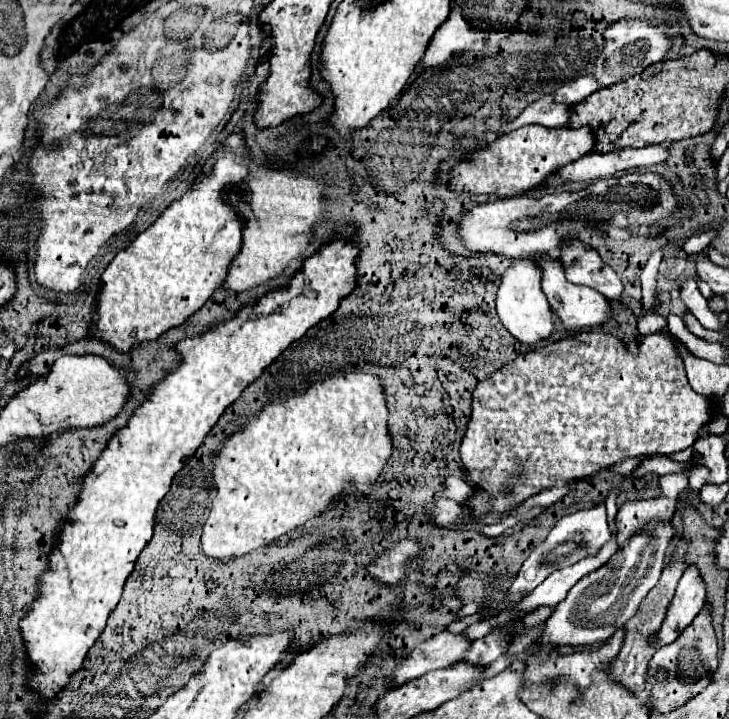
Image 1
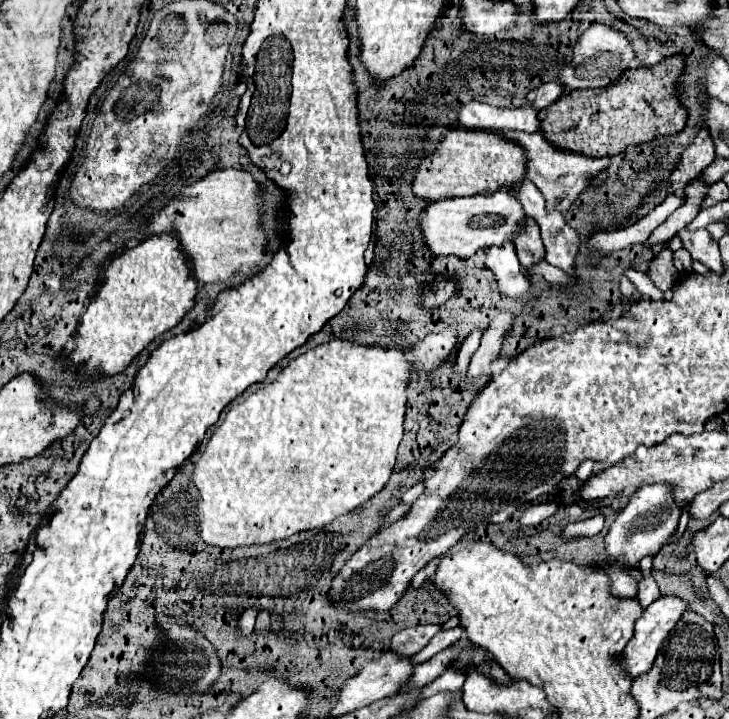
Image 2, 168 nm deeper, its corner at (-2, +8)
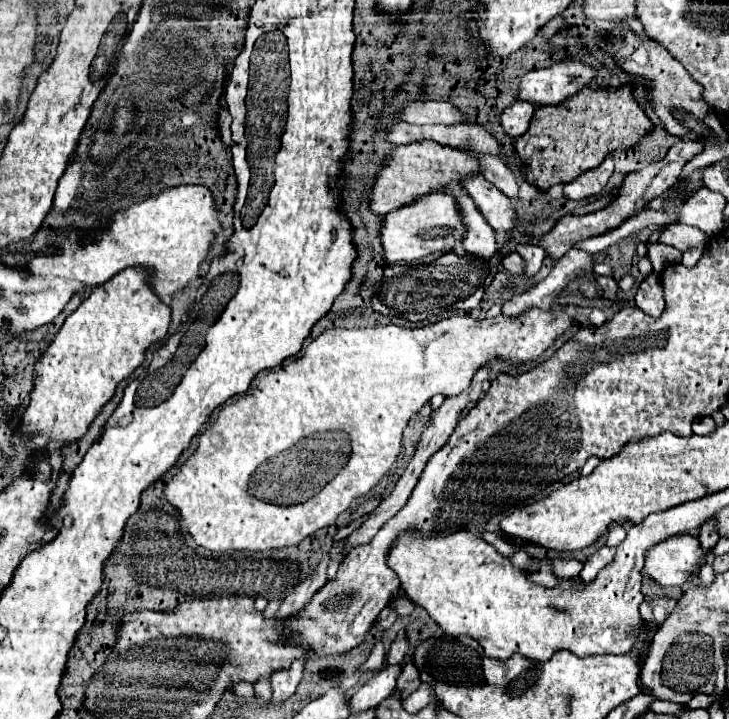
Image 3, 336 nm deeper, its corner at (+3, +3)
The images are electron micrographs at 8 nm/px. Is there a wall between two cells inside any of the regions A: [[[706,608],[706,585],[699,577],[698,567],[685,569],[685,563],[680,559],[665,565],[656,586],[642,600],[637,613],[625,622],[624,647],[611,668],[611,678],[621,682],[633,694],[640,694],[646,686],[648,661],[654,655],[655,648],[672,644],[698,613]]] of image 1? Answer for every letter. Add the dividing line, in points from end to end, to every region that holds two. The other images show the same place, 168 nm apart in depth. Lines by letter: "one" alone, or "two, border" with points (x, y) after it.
A: two, border (685, 569), (677, 581), (661, 623), (650, 636), (649, 641), (655, 647)

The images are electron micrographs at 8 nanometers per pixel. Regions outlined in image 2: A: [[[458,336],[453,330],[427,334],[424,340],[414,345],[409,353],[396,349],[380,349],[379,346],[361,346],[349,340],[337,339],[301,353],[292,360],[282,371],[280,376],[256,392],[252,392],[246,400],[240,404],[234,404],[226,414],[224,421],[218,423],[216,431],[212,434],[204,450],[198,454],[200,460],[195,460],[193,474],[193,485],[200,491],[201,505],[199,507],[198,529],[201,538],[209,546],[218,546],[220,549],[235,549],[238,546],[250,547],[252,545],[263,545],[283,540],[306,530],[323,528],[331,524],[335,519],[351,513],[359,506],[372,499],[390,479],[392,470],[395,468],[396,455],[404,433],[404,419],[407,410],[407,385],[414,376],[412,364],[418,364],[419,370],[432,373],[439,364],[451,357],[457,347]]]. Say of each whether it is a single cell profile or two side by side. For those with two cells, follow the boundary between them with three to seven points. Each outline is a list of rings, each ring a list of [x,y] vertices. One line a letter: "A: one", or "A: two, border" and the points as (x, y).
A: one

